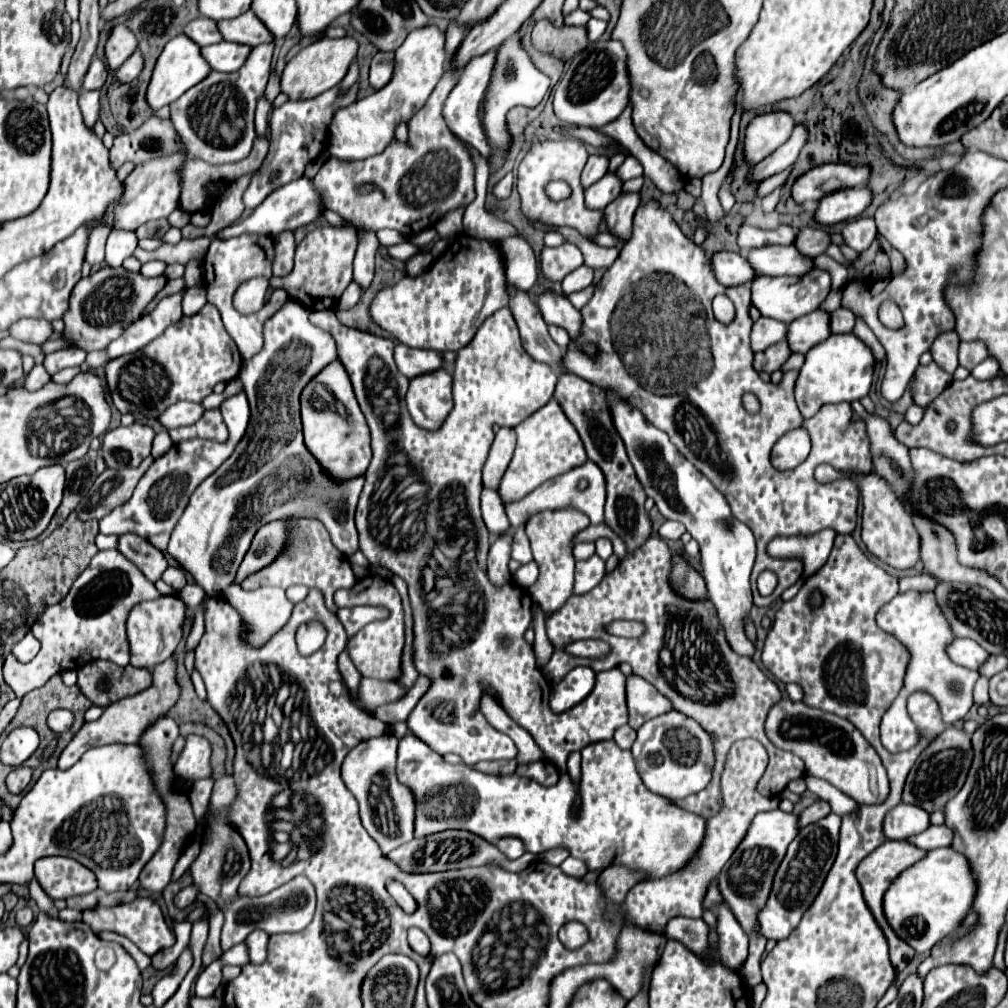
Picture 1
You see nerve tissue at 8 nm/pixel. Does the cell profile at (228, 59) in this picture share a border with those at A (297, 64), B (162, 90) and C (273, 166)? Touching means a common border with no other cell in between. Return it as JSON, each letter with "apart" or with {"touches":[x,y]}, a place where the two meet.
{"A":"apart","B":{"touches":[205,59]},"C":"apart"}

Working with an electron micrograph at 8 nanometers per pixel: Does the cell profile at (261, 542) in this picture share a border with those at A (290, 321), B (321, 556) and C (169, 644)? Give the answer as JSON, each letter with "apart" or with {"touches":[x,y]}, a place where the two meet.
{"A":{"touches":[252,540]},"B":{"touches":[273,557]},"C":"apart"}

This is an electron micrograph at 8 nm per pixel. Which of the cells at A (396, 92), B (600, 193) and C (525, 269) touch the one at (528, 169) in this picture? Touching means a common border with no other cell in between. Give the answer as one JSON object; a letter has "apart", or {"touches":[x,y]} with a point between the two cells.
{"A":"apart","B":{"touches":[587,205]},"C":"apart"}

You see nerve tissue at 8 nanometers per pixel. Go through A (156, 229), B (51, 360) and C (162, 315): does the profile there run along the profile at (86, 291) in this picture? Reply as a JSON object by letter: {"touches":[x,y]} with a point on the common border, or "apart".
{"A":"apart","B":{"touches":[79,347]},"C":{"touches":[123,331]}}

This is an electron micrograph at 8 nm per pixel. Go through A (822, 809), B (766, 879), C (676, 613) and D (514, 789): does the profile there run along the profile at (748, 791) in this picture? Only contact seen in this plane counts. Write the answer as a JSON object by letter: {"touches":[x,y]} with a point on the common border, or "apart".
{"A":"apart","B":{"touches":[744,837]},"C":{"touches":[758,782]},"D":{"touches":[685,865]}}

